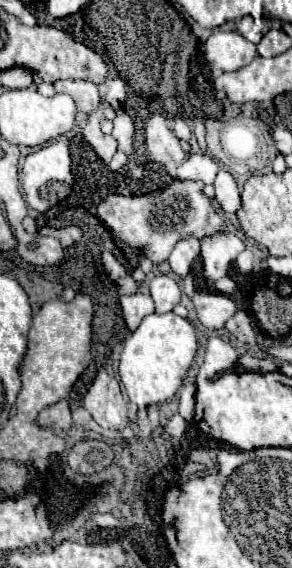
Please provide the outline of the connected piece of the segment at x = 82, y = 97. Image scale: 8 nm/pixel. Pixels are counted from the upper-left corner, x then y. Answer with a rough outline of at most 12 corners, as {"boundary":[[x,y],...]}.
{"boundary":[[59,80],[55,90],[69,94],[77,112],[91,116],[99,106],[91,82]]}

